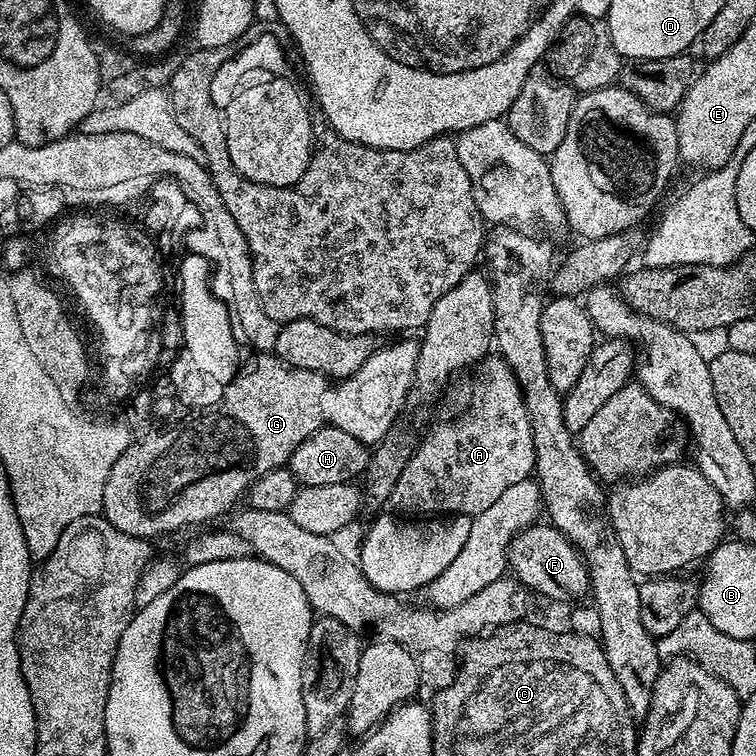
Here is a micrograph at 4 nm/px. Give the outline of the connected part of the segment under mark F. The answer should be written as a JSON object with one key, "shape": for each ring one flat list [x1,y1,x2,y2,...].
{"shape":[[537,522,522,529,508,547,508,567,525,588,552,600,583,601,590,592,588,566,578,549,551,523]]}

